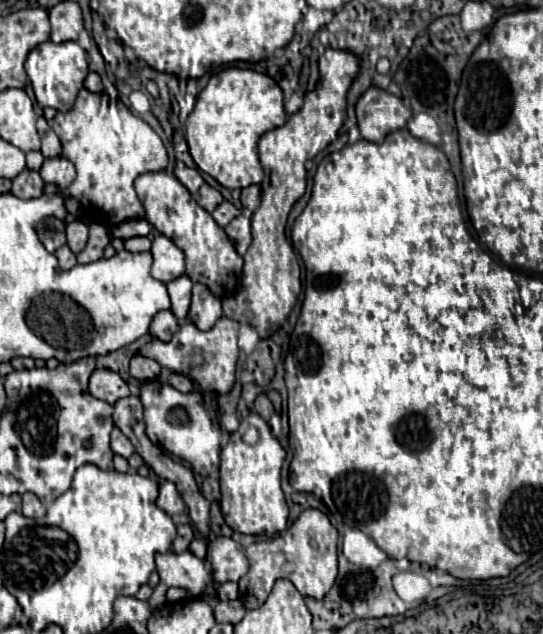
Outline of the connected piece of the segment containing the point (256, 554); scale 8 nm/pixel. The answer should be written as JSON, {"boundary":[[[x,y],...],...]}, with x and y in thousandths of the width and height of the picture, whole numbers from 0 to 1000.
{"boundary":[[[564,803],[523,844],[453,863],[453,879],[460,901],[442,913],[442,948],[453,961],[479,957],[512,913],[538,916],[560,942],[597,945],[622,907],[622,838],[593,806]]]}

